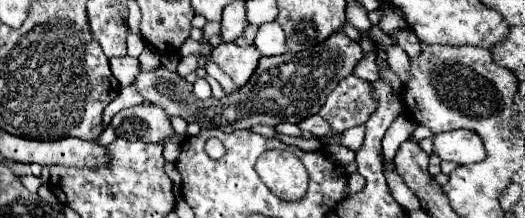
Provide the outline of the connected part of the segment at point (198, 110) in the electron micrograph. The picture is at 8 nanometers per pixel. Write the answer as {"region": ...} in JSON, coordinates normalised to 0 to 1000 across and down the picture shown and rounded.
{"region":[[[636,151],[598,225],[541,243],[533,261],[499,261],[491,289],[495,317],[484,326],[476,372],[450,427],[430,436],[423,454],[373,454],[366,436],[362,381],[339,335],[320,326],[312,298],[305,298],[293,326],[267,326],[255,362],[255,390],[278,463],[305,482],[320,537],[343,528],[358,564],[373,555],[385,583],[415,583],[423,601],[442,610],[450,592],[480,592],[488,573],[568,573],[575,546],[610,509],[625,427],[640,399],[648,362],[670,344],[678,289],[690,261],[690,225],[678,188],[667,188],[659,151]]]}

